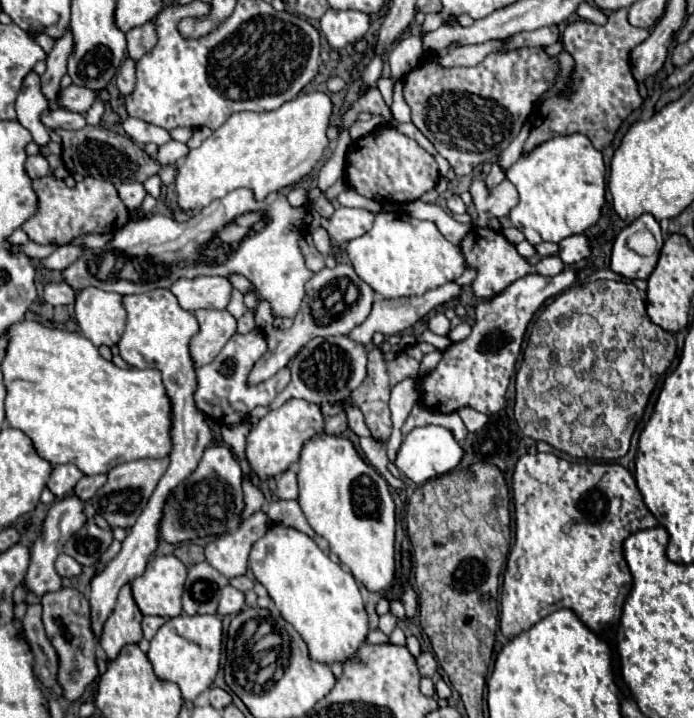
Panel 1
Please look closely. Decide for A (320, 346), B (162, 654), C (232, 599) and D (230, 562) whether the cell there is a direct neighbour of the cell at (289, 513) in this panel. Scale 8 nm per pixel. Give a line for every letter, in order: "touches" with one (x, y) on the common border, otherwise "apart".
A: apart
B: apart
C: apart
D: touches (267, 515)

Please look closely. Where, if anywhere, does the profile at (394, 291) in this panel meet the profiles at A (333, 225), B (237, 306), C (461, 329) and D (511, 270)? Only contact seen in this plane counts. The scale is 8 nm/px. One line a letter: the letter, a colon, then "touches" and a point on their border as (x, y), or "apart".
A: touches (363, 233)
B: apart
C: apart
D: touches (462, 255)

